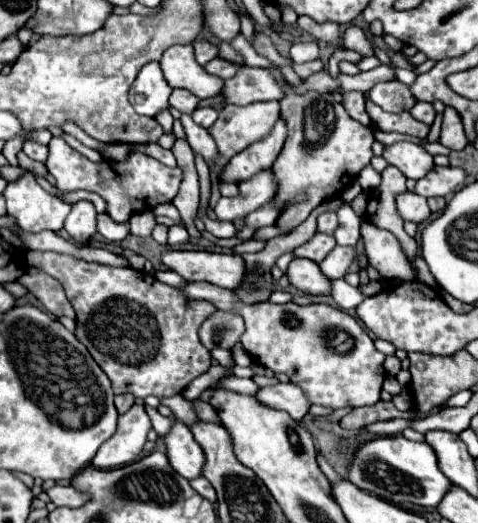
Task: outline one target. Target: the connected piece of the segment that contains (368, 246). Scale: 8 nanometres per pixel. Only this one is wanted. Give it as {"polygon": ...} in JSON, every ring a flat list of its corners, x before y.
{"polygon":[[363,217,361,221,361,237,365,243,365,253,369,257,369,265,379,269,381,279,401,279,401,281,413,281,415,271,405,257,401,243,397,243,397,237,385,229,375,227,369,223,369,219]]}

